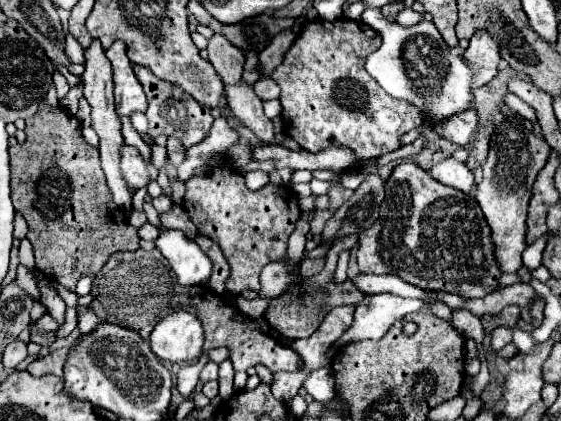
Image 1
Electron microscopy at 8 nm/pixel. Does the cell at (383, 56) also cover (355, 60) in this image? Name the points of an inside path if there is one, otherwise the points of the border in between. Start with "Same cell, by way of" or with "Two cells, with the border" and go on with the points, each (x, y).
Two cells, with the border (361, 20), (364, 24), (376, 30), (382, 38), (381, 46), (372, 54), (369, 54), (365, 68), (381, 85), (381, 88), (391, 95)

